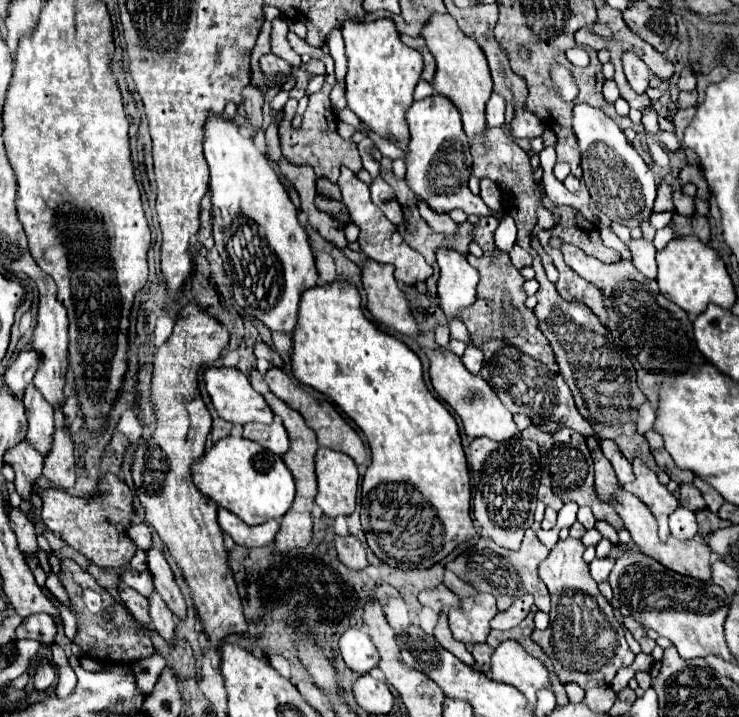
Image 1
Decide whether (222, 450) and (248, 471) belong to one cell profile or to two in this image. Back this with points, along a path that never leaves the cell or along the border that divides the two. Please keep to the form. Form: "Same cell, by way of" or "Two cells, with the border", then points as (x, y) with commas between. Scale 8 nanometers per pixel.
Same cell, by way of (234, 462)

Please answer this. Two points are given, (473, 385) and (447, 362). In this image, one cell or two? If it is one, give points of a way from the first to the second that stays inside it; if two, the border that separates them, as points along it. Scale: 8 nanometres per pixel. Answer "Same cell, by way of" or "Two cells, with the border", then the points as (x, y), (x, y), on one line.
Same cell, by way of (458, 375)

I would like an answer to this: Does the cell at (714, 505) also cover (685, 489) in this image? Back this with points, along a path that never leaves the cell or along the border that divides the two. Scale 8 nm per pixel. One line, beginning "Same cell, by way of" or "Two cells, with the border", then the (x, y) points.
Two cells, with the border (693, 484), (697, 488), (697, 491), (700, 491), (702, 493), (705, 503), (707, 504), (707, 509)

